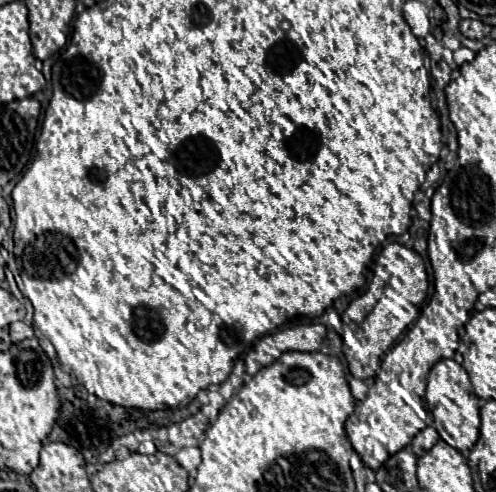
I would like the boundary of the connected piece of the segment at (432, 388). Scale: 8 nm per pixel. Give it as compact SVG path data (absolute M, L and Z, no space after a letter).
M438 360L428 374L428 388L424 398L434 420L442 422L444 430L456 440L456 444L450 446L466 454L476 444L480 430L480 398L474 394L466 370L454 360Z

